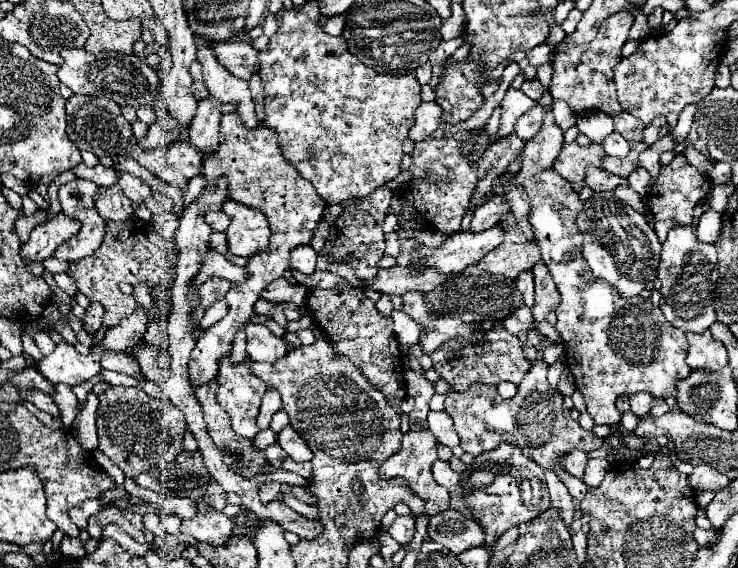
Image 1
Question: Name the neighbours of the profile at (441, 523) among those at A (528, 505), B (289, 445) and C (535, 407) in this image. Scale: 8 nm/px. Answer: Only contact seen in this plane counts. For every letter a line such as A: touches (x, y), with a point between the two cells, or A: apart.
A: touches (480, 525)
B: apart
C: apart

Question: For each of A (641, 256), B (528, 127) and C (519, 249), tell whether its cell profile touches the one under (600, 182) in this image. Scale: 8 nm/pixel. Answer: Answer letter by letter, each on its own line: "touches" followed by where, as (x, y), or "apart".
A: touches (604, 189)
B: apart
C: apart

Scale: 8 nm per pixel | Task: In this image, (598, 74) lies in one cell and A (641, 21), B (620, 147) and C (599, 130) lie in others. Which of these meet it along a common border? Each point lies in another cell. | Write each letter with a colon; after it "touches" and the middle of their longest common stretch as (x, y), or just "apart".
A: touches (633, 22)
B: touches (622, 136)
C: touches (603, 112)

